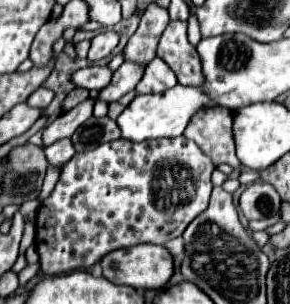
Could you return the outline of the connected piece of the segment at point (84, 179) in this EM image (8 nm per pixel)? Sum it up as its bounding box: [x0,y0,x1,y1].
[36,136,214,276]

